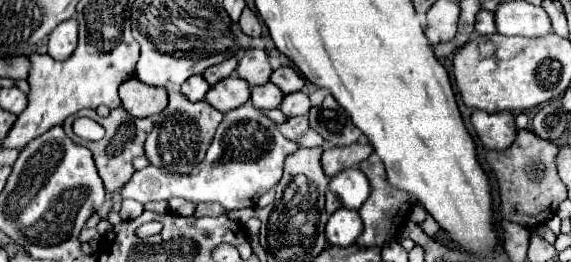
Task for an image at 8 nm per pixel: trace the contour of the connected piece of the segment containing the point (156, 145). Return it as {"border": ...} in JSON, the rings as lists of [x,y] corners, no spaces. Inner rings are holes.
{"border":[[[180,91],[168,93],[168,107],[154,119],[154,129],[146,139],[146,157],[154,167],[160,167],[170,173],[190,173],[202,159],[214,139],[218,125],[224,119],[224,113],[216,111],[206,101],[188,101]]]}

